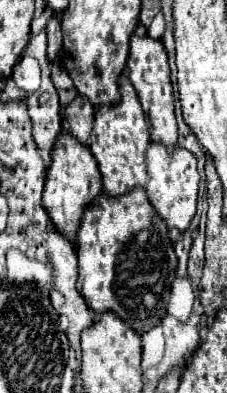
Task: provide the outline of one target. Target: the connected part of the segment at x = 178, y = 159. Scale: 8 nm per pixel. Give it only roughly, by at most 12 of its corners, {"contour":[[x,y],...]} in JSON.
{"contour":[[151,142],[149,202],[167,228],[195,216],[199,172],[183,148]]}

